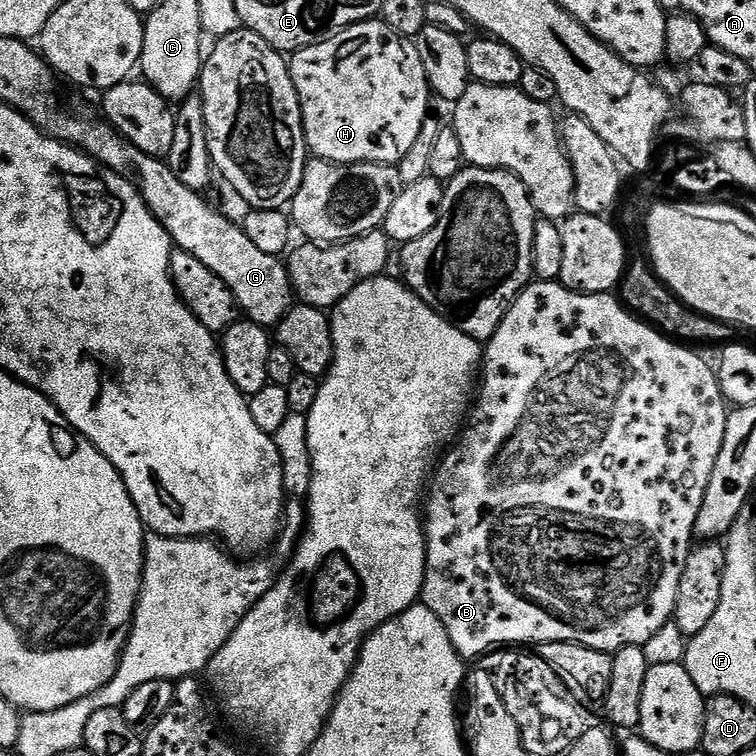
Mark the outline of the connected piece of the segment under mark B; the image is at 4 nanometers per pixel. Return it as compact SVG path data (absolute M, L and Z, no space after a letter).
M541 280L529 283L528 287L517 296L515 302L509 306L498 330L492 335L492 339L487 341L486 347L483 349L482 383L479 385L478 395L475 397L474 407L471 409L458 439L447 449L446 455L439 461L434 472L434 479L430 484L430 495L426 500L428 549L426 550L426 574L420 594L423 604L430 610L434 610L434 614L438 614L442 626L446 626L446 634L450 634L450 642L457 654L460 655L461 660L475 661L493 651L497 646L532 646L528 644L539 646L554 642L581 644L599 652L614 654L619 648L642 646L646 642L650 642L650 637L654 633L670 623L674 602L678 598L678 582L682 582L682 570L686 566L686 558L694 547L698 510L702 510L702 502L706 498L706 486L710 486L710 474L714 470L714 461L718 458L718 450L722 450L722 438L726 438L726 422L730 411L720 389L720 377L717 369L713 365L711 368L698 353L691 352L688 348L691 347L665 336L663 332L653 328L651 324L645 324L643 320L629 312L623 303L612 294L572 292L559 282Z

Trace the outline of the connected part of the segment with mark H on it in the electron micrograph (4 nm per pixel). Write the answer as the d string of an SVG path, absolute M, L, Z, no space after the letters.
M380 18L352 24L332 33L327 40L299 48L291 53L288 69L300 99L308 150L318 160L335 164L399 165L410 146L414 146L418 134L422 134L422 126L430 115L430 89L415 39L399 36Z

